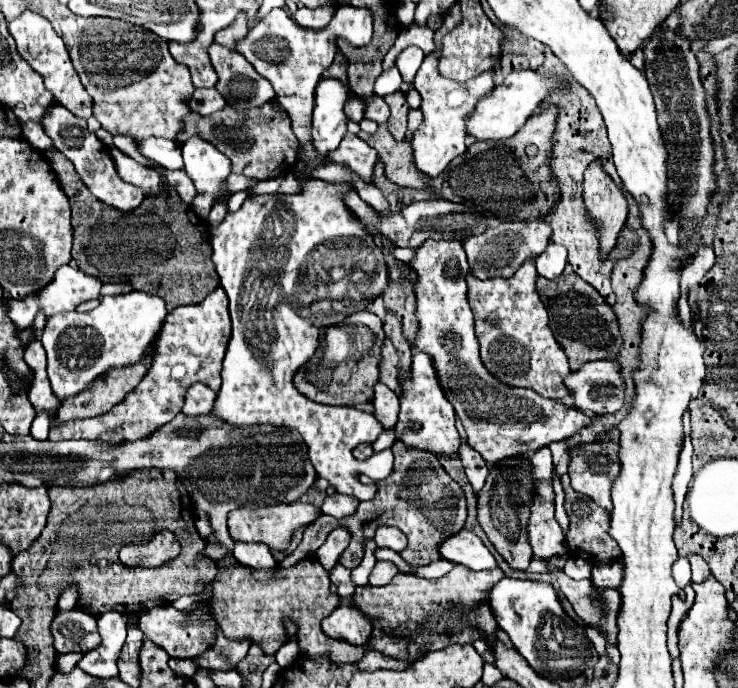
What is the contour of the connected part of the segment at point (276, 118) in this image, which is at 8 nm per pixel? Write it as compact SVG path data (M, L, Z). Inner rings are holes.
M263 104L249 112L237 112L231 106L225 106L223 110L199 116L199 114L187 114L187 120L183 132L175 138L177 144L185 144L193 134L213 144L219 152L223 152L233 162L233 172L245 174L251 178L267 180L275 176L285 176L287 172L295 170L297 164L297 140L291 132L291 118L285 112L275 110L271 104ZM247 132L251 138L247 138Z

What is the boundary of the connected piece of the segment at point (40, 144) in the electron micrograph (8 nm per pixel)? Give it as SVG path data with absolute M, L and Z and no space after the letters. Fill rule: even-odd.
M29 121L21 125L22 137L37 150L46 151L53 146L52 140L45 134L44 129L39 123Z

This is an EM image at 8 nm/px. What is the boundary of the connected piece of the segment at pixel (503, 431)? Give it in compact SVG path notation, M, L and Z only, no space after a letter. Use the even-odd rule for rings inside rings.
M425 240L409 266L417 272L415 314L419 330L415 336L415 348L431 356L439 386L455 408L457 418L463 422L473 450L477 450L487 462L501 462L503 458L533 454L551 442L571 438L591 422L591 416L557 400L543 398L535 390L515 388L495 380L495 376L483 366L473 312L467 304L465 278L469 274L469 264L461 242Z

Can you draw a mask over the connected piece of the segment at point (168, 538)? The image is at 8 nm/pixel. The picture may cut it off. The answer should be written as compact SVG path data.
M159 530L149 540L143 540L139 544L125 544L121 546L121 562L129 568L133 566L147 566L157 568L165 564L167 560L175 558L179 554L181 546L171 530Z

